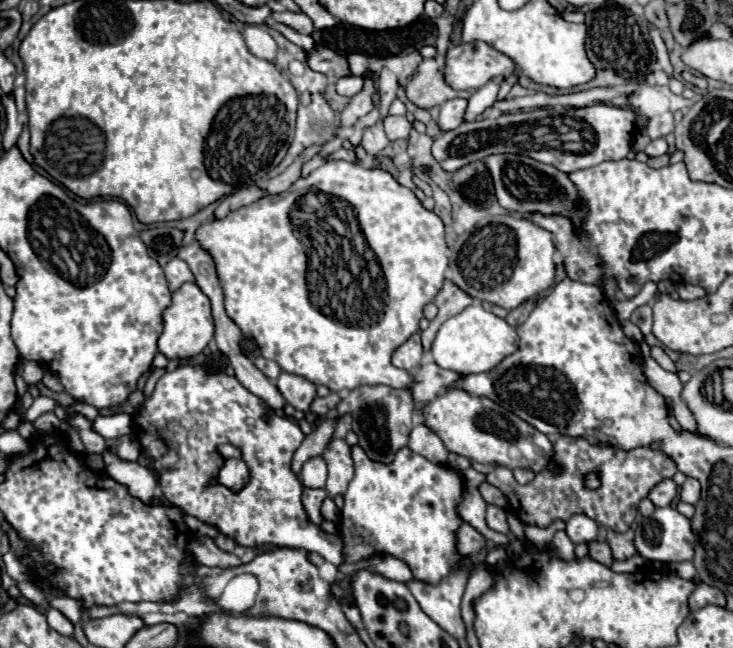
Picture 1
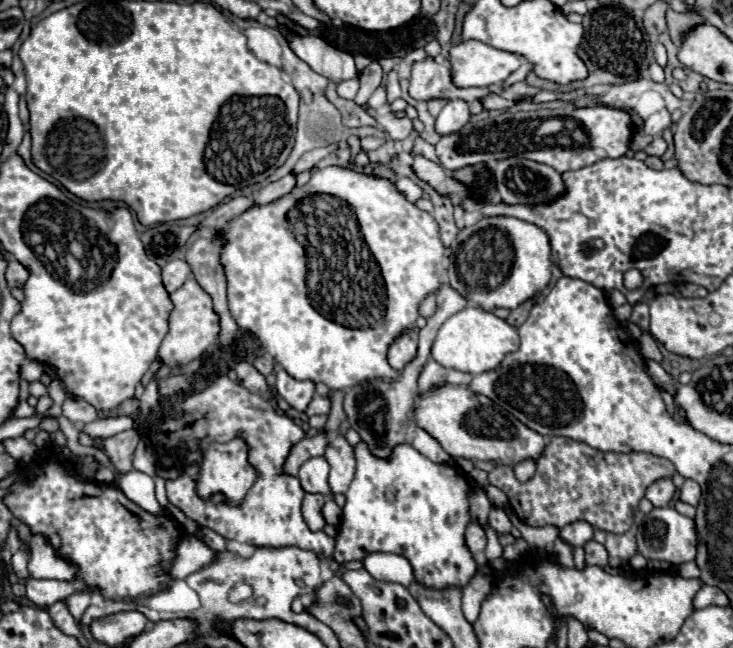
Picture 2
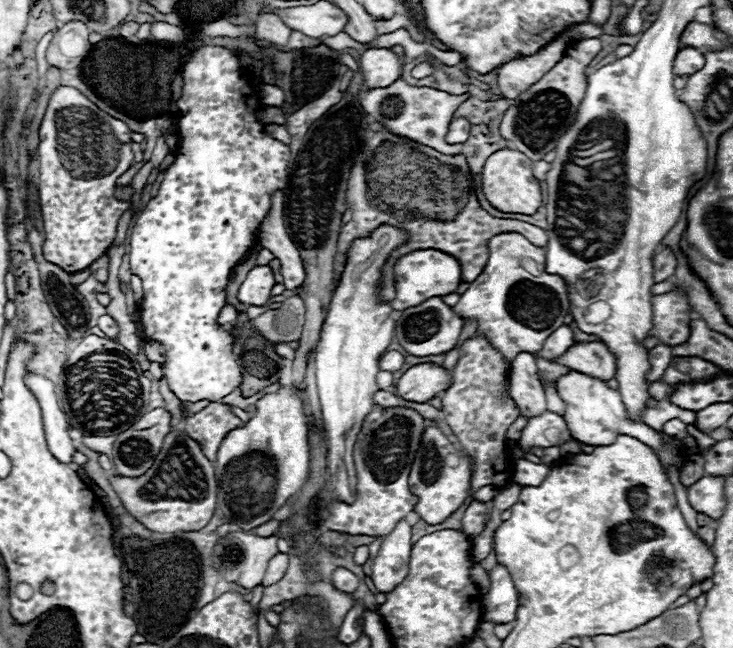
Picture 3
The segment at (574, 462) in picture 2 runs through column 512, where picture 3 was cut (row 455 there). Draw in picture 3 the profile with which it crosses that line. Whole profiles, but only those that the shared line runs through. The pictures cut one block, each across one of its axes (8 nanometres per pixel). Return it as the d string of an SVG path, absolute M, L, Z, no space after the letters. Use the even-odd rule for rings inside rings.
M474 334L472 338L462 342L460 360L458 360L456 368L452 370L454 382L442 394L442 412L444 412L446 424L450 426L452 434L458 438L458 442L466 450L466 454L474 456L474 460L476 460L476 466L474 466L474 472L472 472L472 490L478 490L480 486L486 486L486 484L498 486L502 490L504 486L508 486L512 482L514 464L510 464L510 450L508 450L508 444L504 442L504 438L506 438L506 432L508 432L510 424L520 416L520 410L518 410L516 402L510 398L510 394L508 394L508 398L502 398L504 382L508 386L508 380L504 380L504 376L508 372L510 372L510 362L506 362L502 358L502 354L484 336Z

